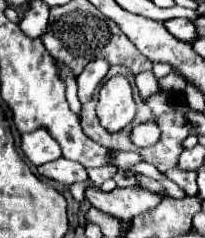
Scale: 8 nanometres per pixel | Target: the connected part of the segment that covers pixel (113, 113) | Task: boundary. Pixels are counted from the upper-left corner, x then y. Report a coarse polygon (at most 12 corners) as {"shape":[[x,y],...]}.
{"shape":[[125,76],[109,78],[99,94],[99,122],[121,132],[137,106]]}

